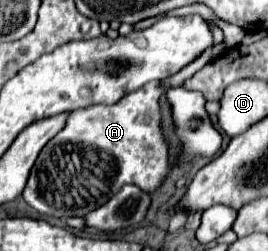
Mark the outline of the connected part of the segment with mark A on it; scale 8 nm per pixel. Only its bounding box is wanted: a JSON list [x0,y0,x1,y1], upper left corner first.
[23,81,171,219]

